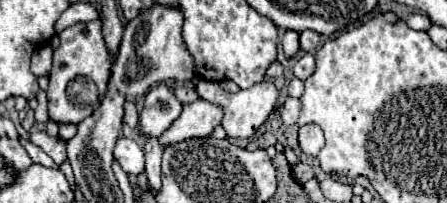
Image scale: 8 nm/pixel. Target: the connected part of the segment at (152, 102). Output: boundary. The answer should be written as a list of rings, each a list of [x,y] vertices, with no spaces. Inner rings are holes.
[[[167,85],[151,87],[143,99],[143,111],[139,115],[141,137],[159,137],[179,117],[181,107],[183,105]]]

